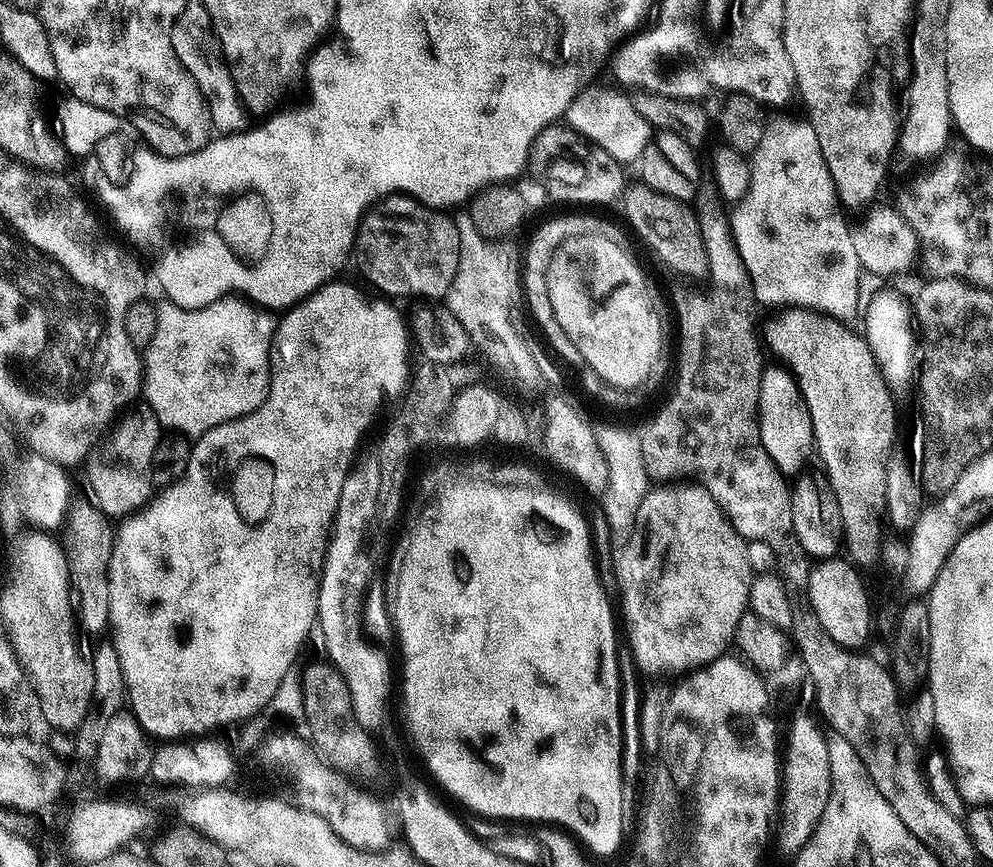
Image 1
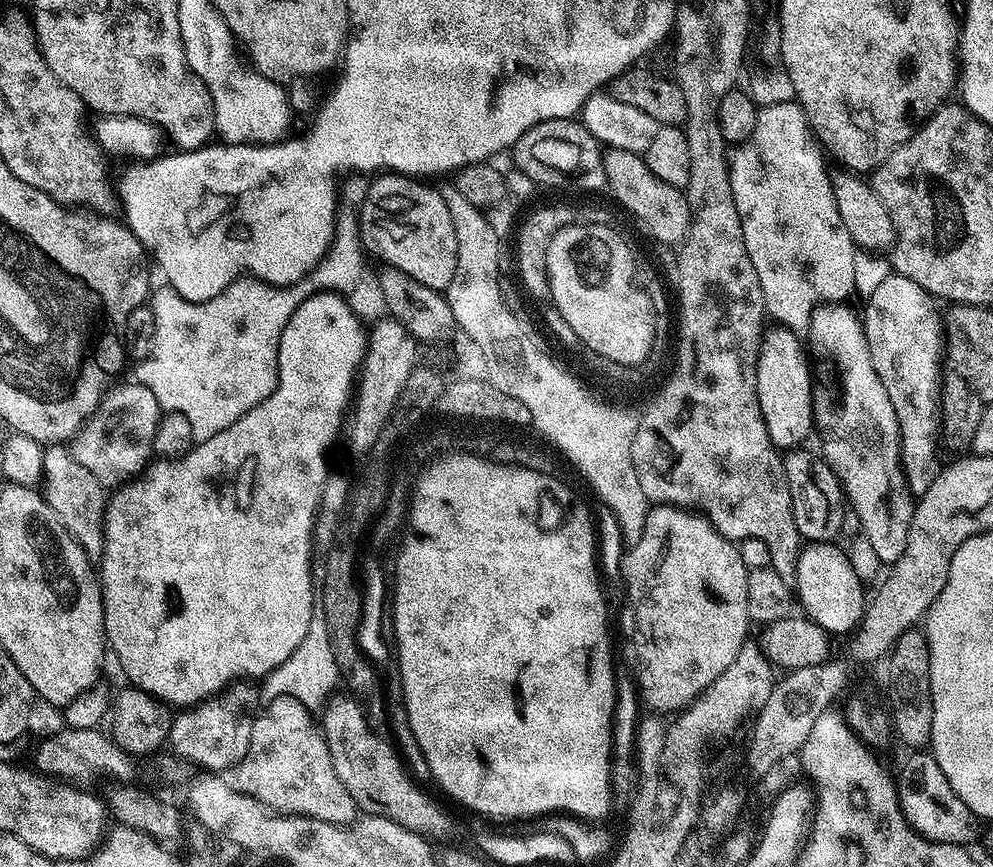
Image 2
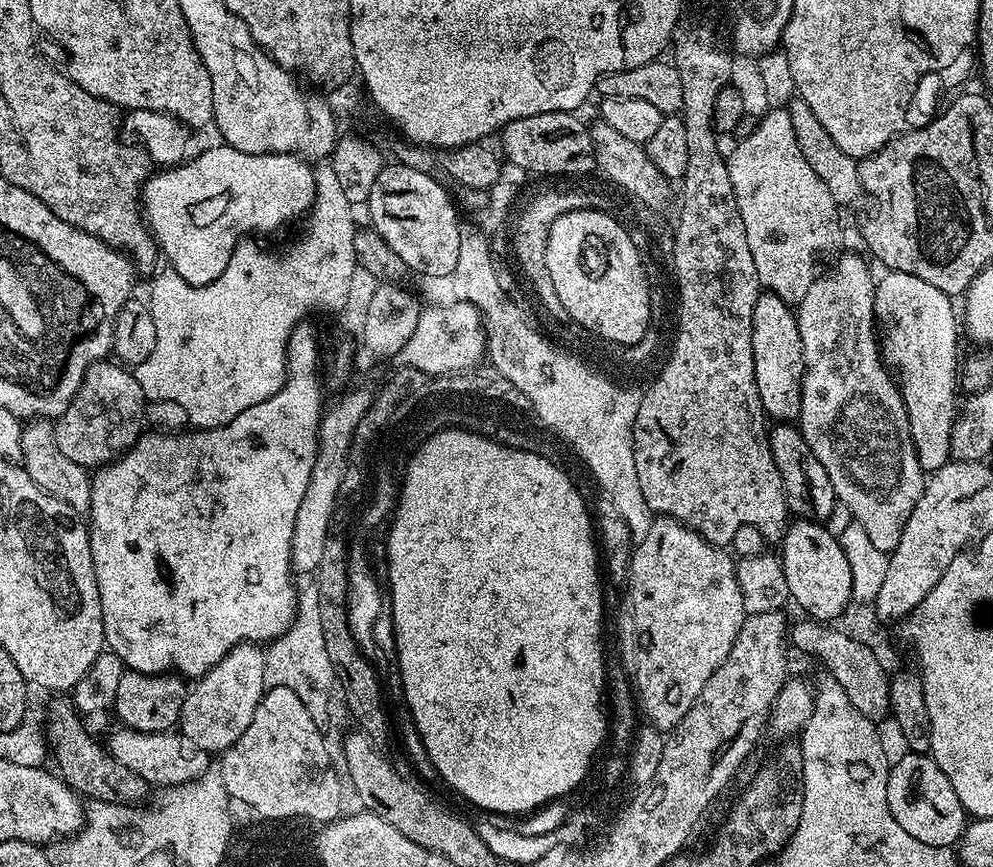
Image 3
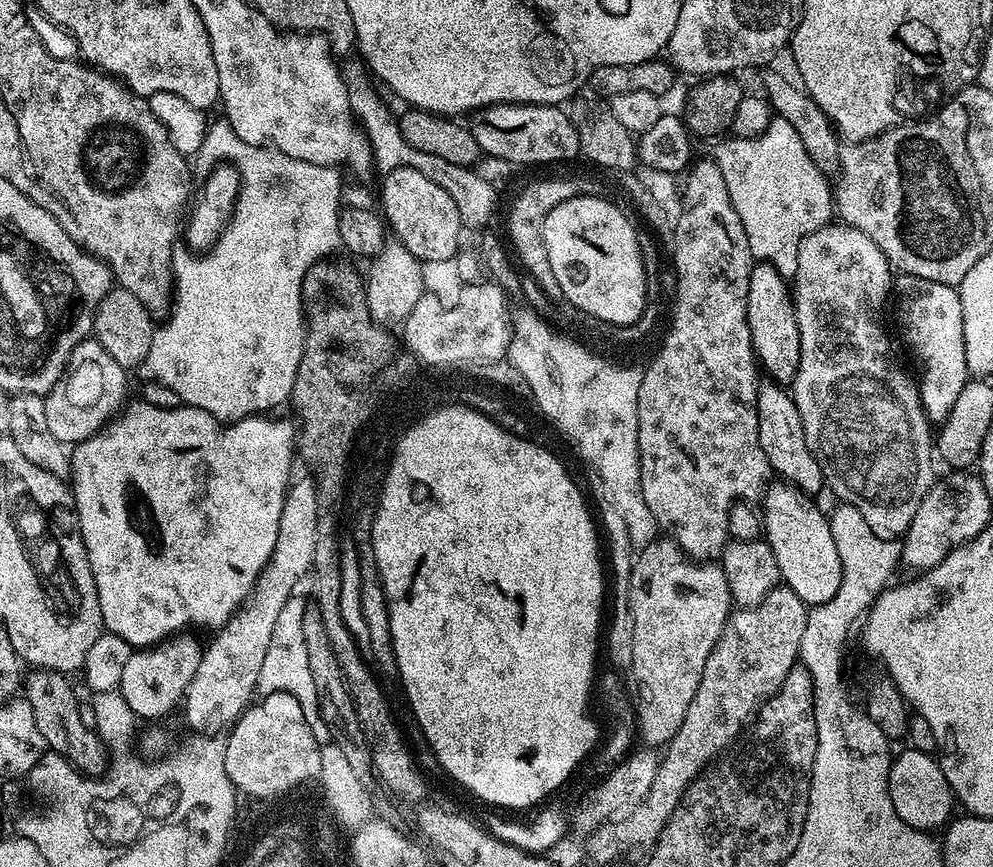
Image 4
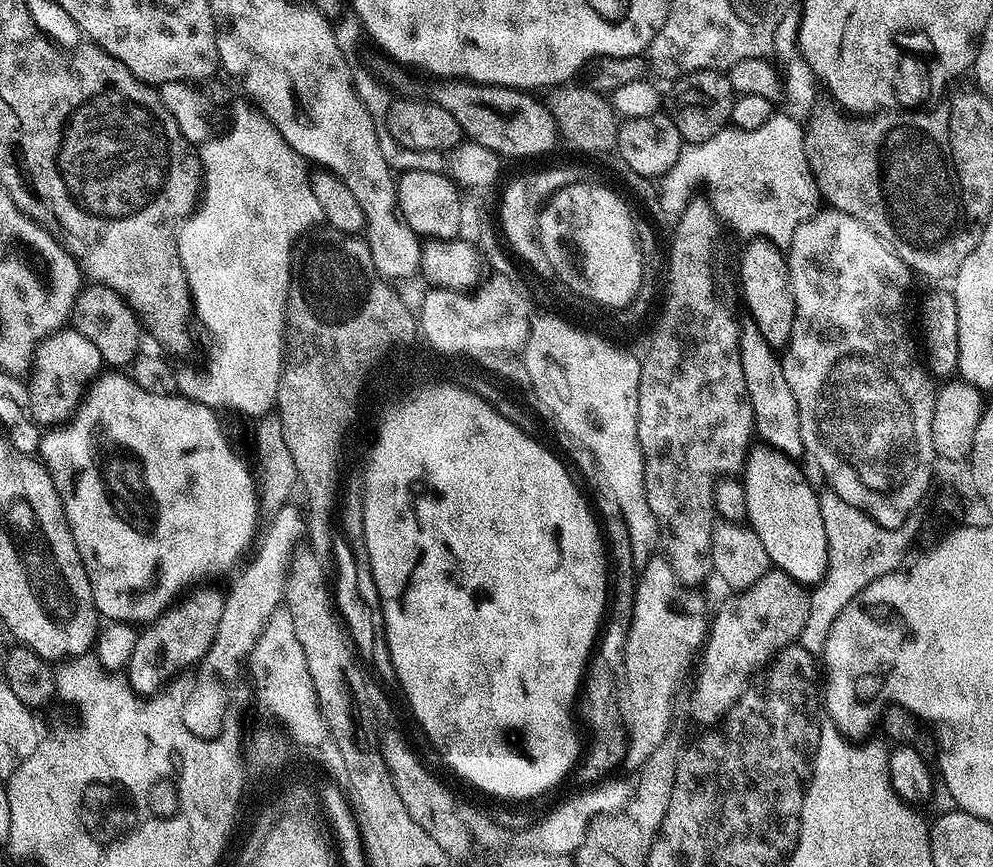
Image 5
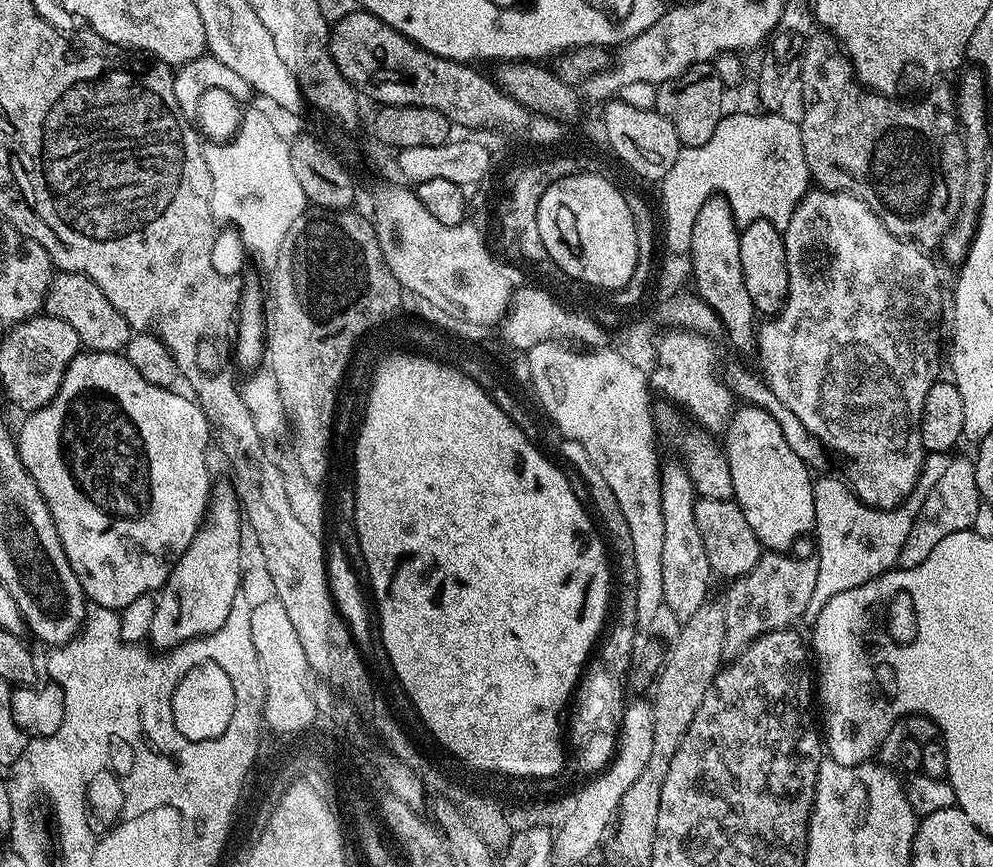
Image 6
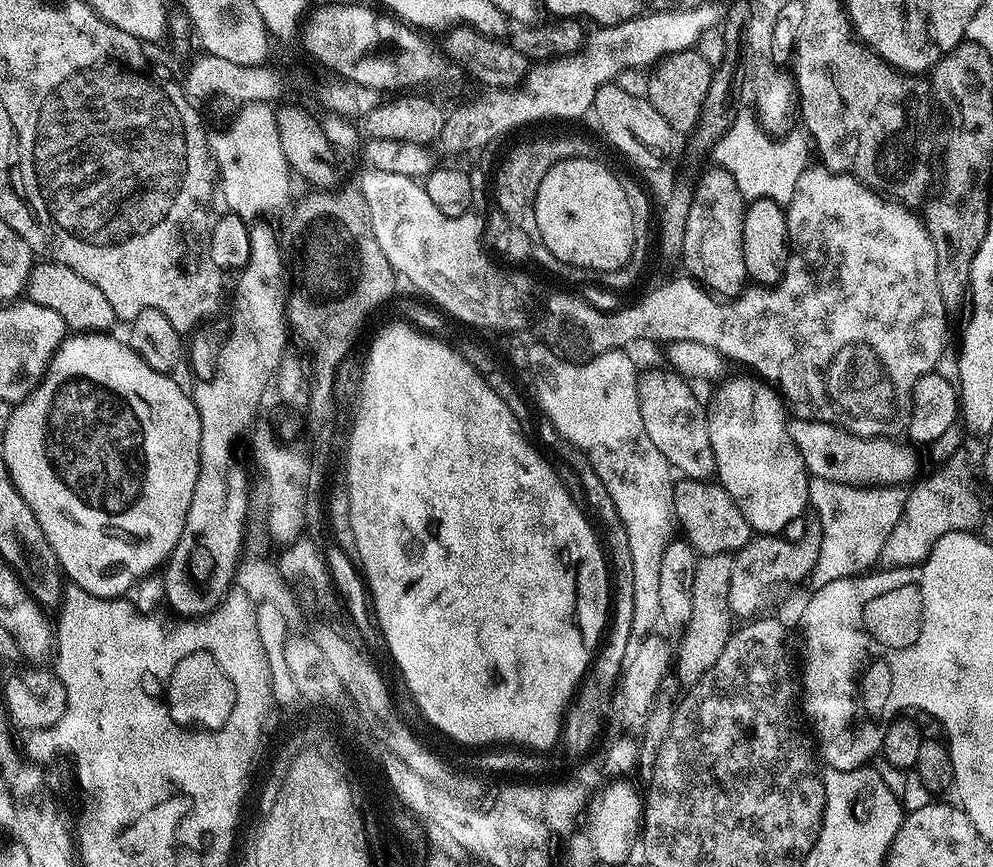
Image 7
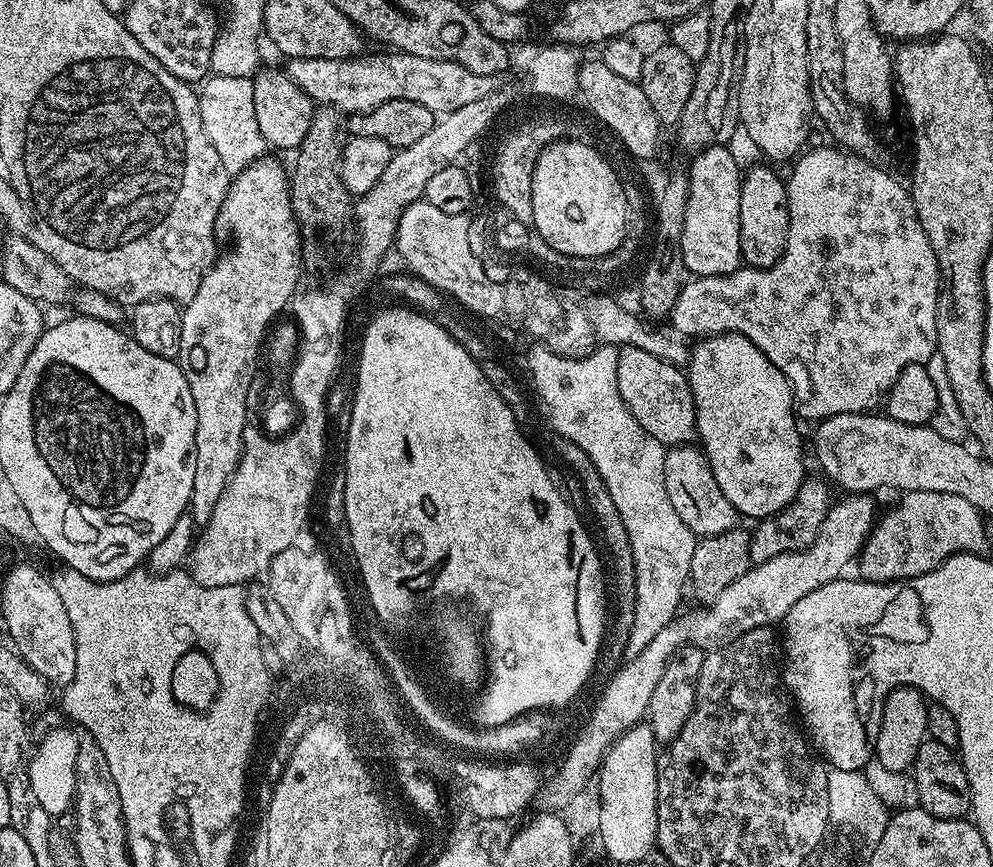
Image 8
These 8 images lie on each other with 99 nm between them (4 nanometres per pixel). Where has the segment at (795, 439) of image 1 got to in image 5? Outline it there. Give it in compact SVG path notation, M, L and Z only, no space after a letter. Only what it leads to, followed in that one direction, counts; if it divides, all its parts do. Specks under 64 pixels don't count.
M752 238L740 252L740 292L744 295L747 315L752 317L754 326L758 326L762 338L771 348L780 350L794 330L796 307L792 293L792 279L788 269L788 257L785 249L774 246L774 242Z

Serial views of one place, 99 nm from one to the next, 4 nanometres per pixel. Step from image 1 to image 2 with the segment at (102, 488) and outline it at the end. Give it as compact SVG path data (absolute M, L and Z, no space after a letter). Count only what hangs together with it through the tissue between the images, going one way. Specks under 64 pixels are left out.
M139 382L124 383L117 383L105 392L98 411L70 441L72 457L82 462L106 490L115 490L135 480L148 467L154 456L155 431L162 417L158 398L154 398L146 386Z

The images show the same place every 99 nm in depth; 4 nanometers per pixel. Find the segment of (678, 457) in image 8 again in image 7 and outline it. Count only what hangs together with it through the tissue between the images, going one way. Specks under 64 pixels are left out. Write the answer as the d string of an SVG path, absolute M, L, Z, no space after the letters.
M680 478L673 483L672 489L679 531L682 536L684 532L683 539L691 544L700 556L713 556L723 552L735 554L752 539L753 530L746 518L742 518L742 510L738 510L734 498L726 494L719 482Z

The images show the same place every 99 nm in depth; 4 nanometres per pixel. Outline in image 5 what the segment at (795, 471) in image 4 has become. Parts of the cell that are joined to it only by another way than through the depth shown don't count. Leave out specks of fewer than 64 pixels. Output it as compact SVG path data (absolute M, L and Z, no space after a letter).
M744 314L738 320L740 336L738 350L742 360L742 375L746 378L746 394L750 394L752 422L754 432L763 443L774 450L793 458L805 455L804 443L800 437L798 422L798 402L794 402L794 393L790 391L790 382L786 382L784 365L777 349L771 348L762 338L758 326L754 326L752 317Z

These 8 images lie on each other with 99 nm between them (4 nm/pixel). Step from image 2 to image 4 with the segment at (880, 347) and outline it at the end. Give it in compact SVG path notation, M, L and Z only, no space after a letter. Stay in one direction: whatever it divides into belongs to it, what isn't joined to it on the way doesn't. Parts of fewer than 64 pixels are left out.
M905 275L895 281L894 288L897 293L916 292L909 298L908 305L900 316L900 328L904 331L904 340L908 343L917 366L920 367L918 387L924 413L928 416L929 425L939 426L950 414L951 407L958 400L958 394L962 393L970 381L966 366L960 293L951 284L939 284Z

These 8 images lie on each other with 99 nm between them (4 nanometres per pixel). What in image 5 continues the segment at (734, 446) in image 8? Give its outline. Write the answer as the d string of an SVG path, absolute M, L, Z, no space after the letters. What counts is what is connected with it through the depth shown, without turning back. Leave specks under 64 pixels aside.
M760 442L749 447L748 456L742 469L742 483L746 490L747 525L758 534L762 547L768 555L769 565L773 569L790 574L800 584L815 586L824 576L828 565L828 547L826 546L826 526L822 526L822 510L817 489L812 489L810 481L804 477L793 457L774 450L769 444Z

